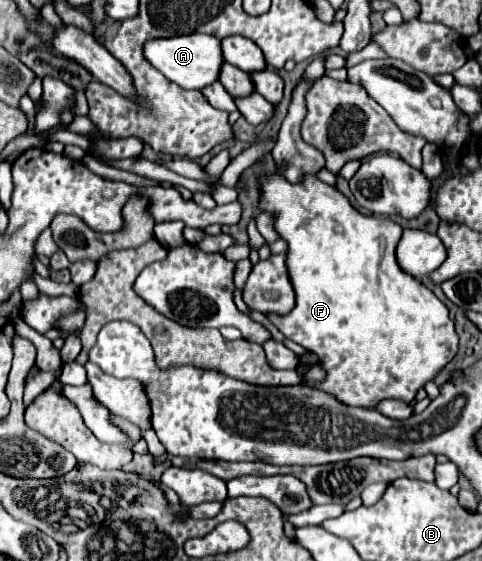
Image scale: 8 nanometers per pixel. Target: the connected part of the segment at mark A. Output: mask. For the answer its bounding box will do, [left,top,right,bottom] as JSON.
[143,34,223,90]

